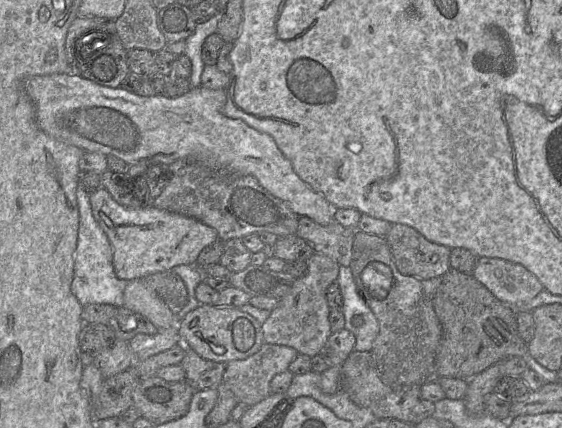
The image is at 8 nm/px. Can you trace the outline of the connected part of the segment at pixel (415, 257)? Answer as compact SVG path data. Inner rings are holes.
M391 224L385 239L397 269L404 275L431 279L450 269L451 249L429 241L408 225Z

